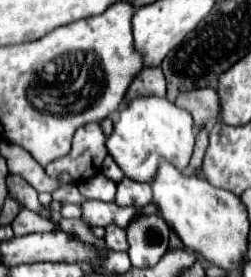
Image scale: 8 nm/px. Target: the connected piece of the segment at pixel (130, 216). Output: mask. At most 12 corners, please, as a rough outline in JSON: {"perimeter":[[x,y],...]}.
{"perimeter":[[88,200],[82,218],[92,226],[128,228],[138,216],[160,214],[156,204],[120,208]]}

